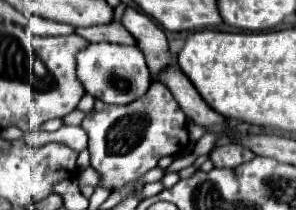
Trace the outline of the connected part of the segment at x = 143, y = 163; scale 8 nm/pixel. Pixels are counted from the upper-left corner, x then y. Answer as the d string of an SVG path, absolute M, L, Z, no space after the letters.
M154 81L152 87L156 87L154 91L148 91L144 95L144 99L138 99L136 103L130 105L108 105L102 101L96 101L92 113L84 113L80 109L74 109L72 113L68 113L64 117L66 125L80 125L86 129L90 141L88 141L88 149L92 149L94 153L90 153L90 165L102 175L102 183L108 189L118 189L122 185L126 185L128 181L138 179L140 175L144 175L148 169L158 165L158 159L164 155L176 155L180 151L186 149L186 145L190 145L190 137L188 137L188 129L186 129L186 115L180 109L180 105L176 103L176 99L172 97L172 93L168 91L166 85Z

